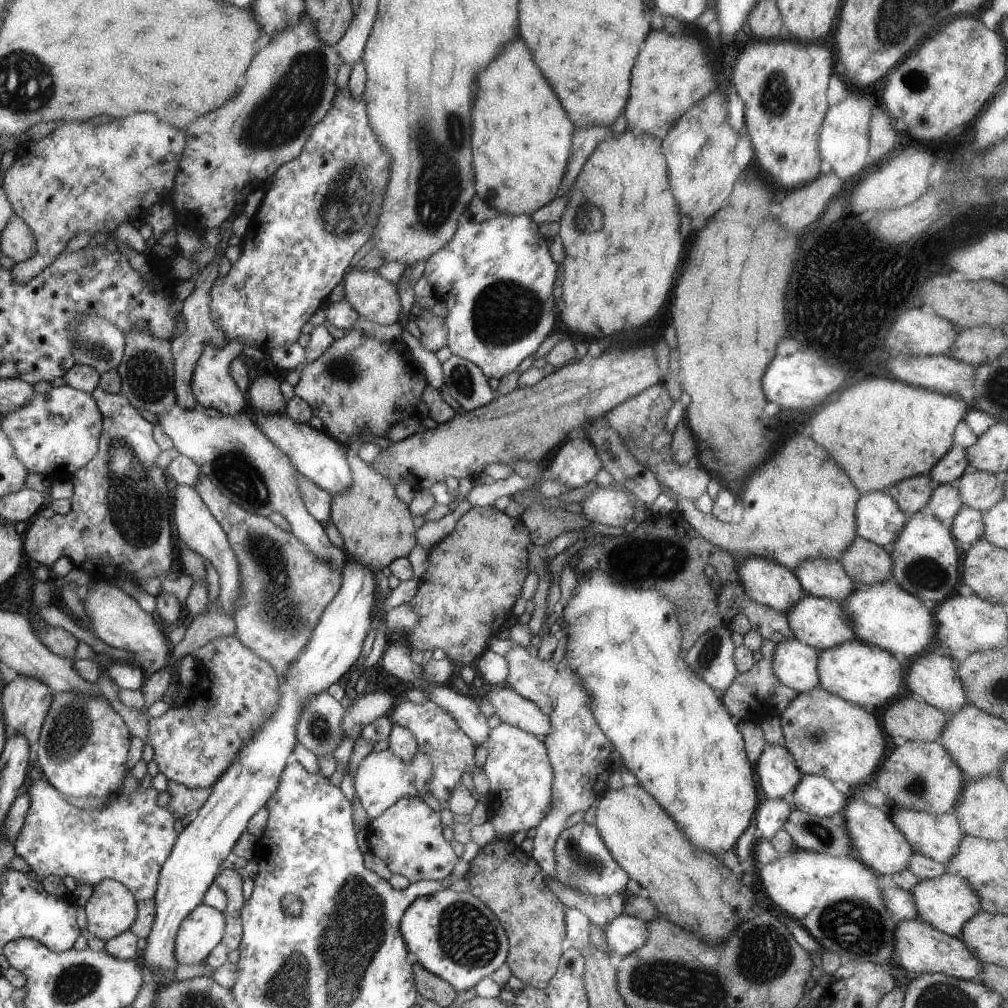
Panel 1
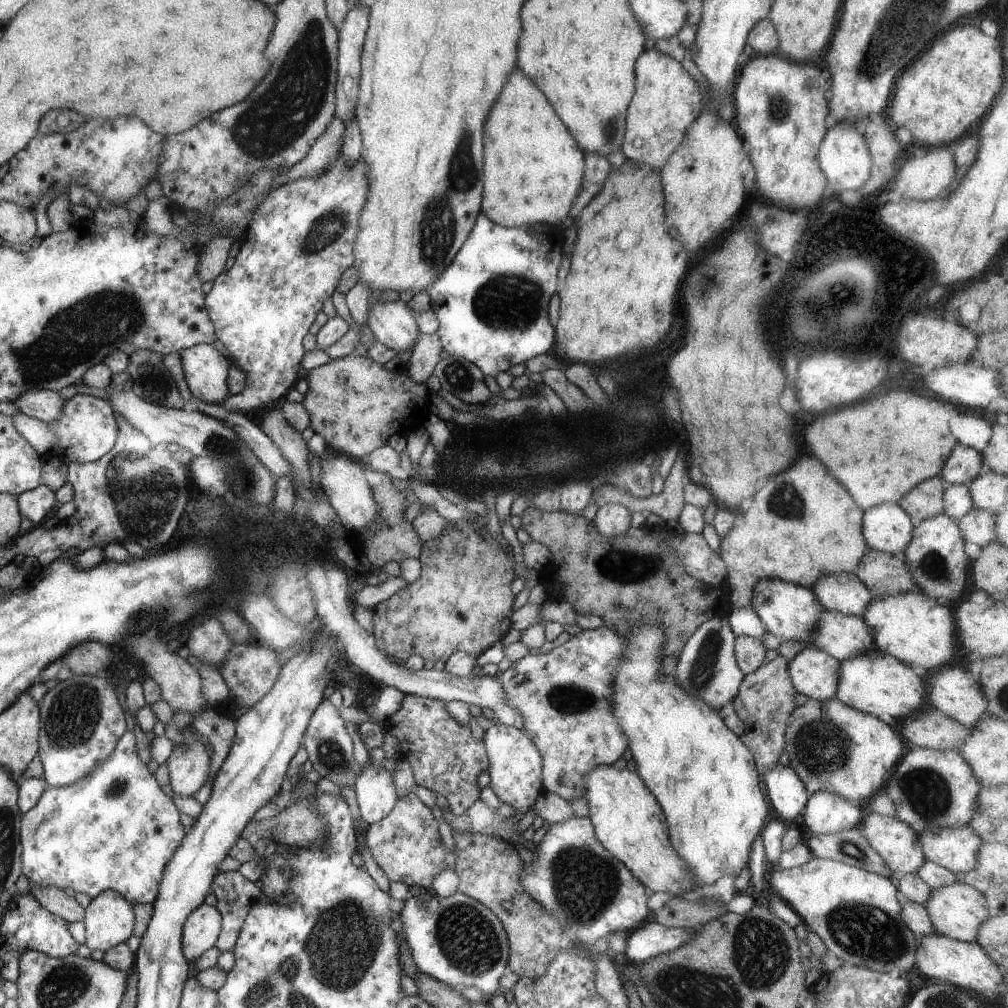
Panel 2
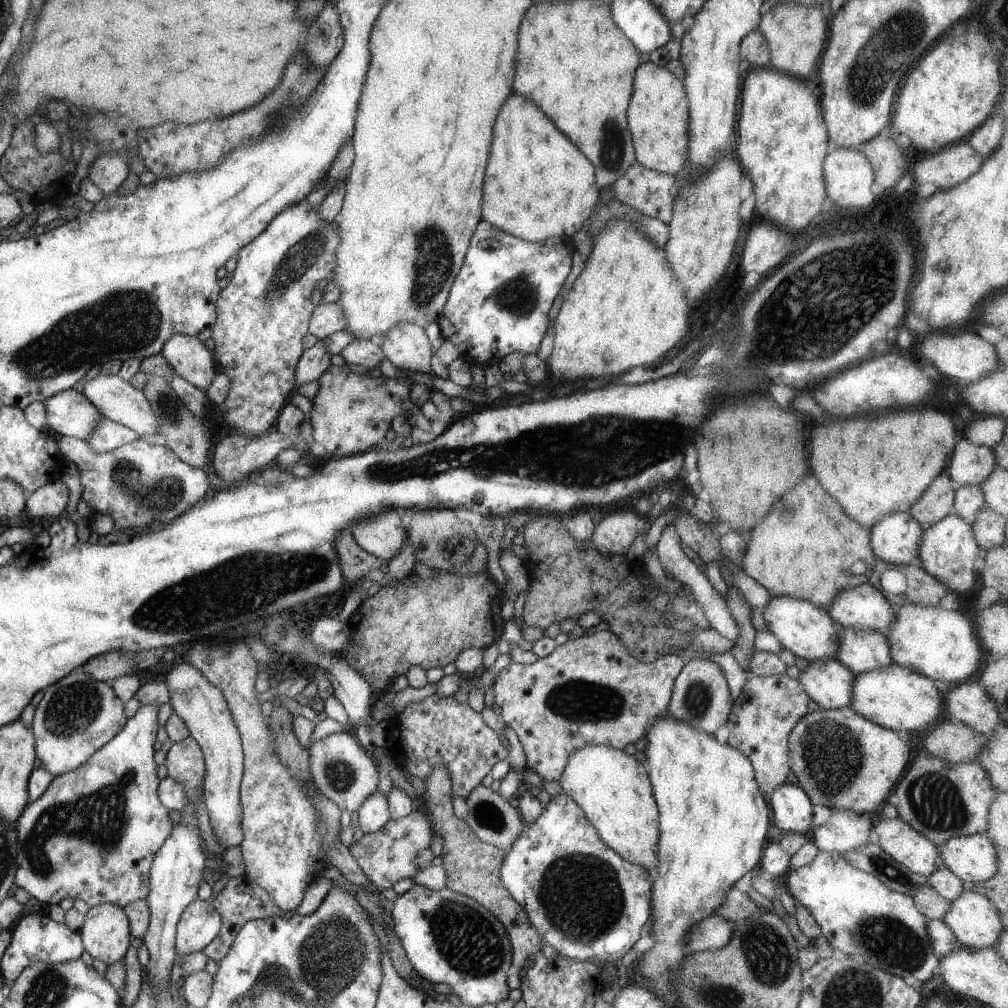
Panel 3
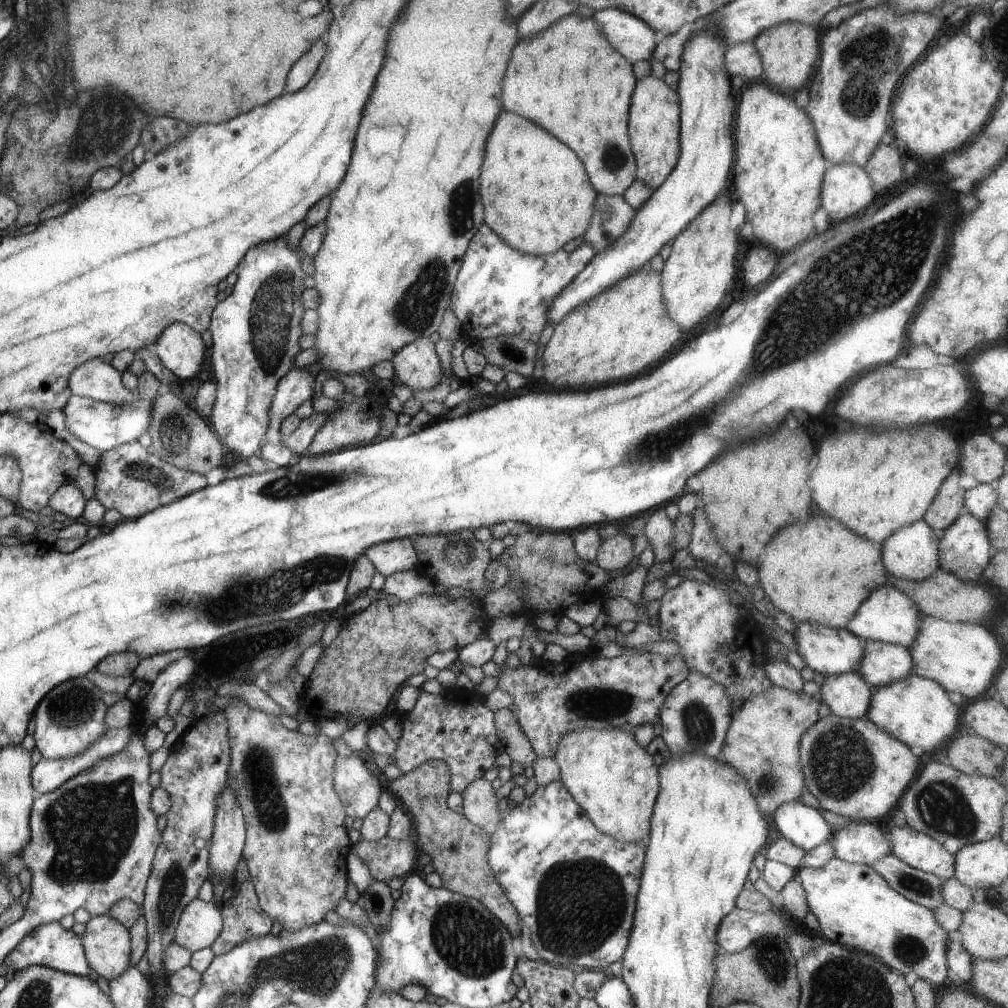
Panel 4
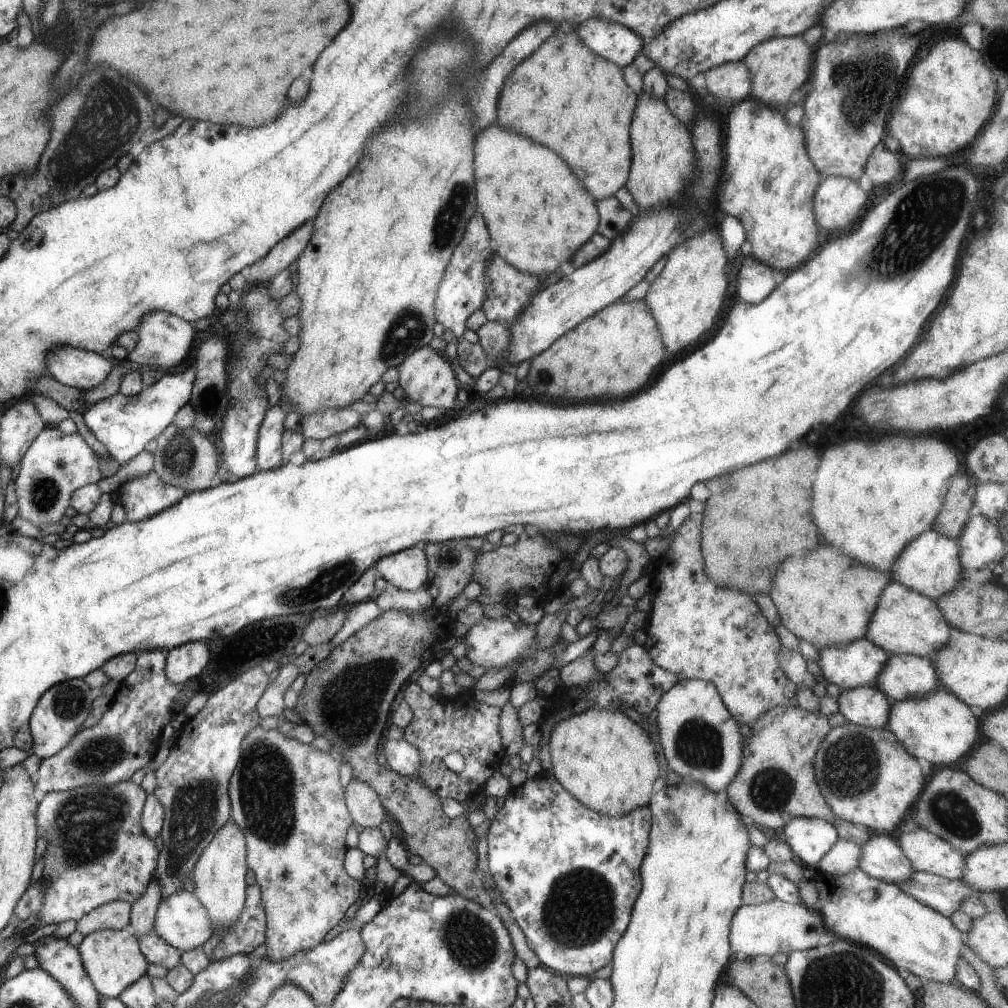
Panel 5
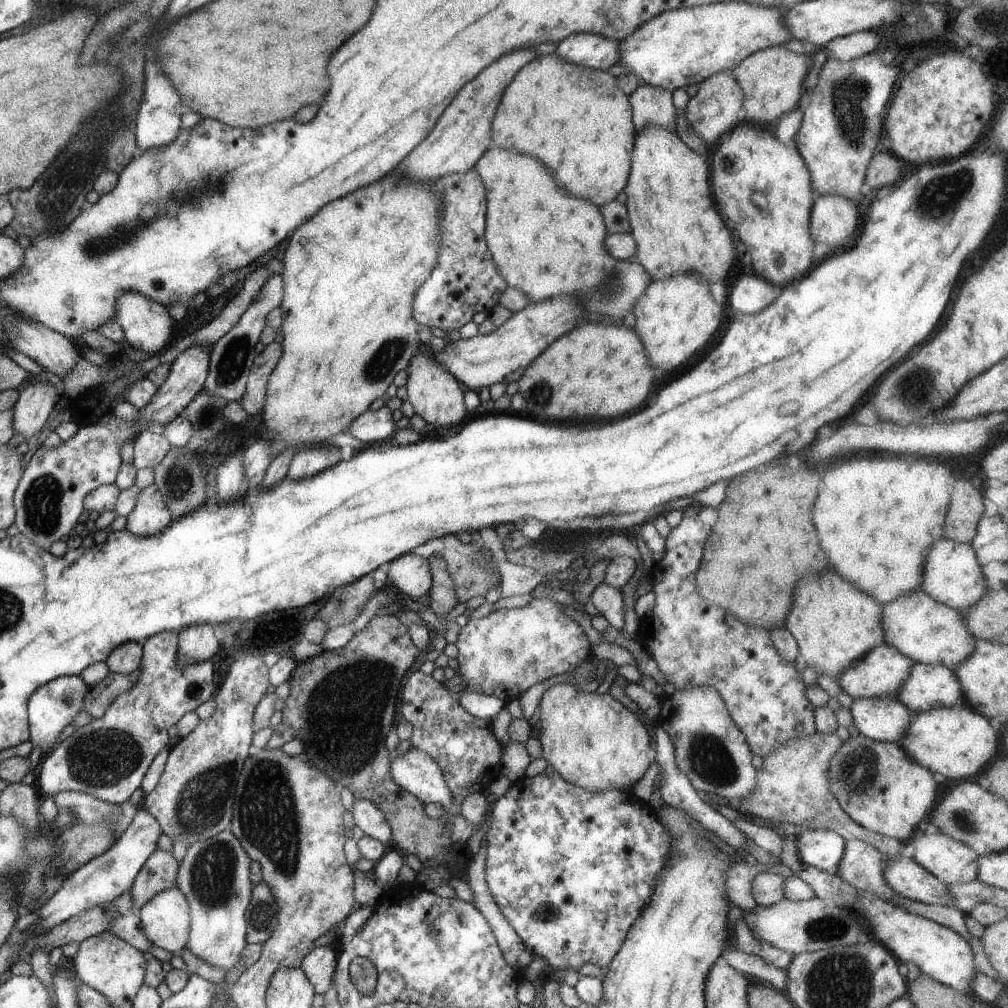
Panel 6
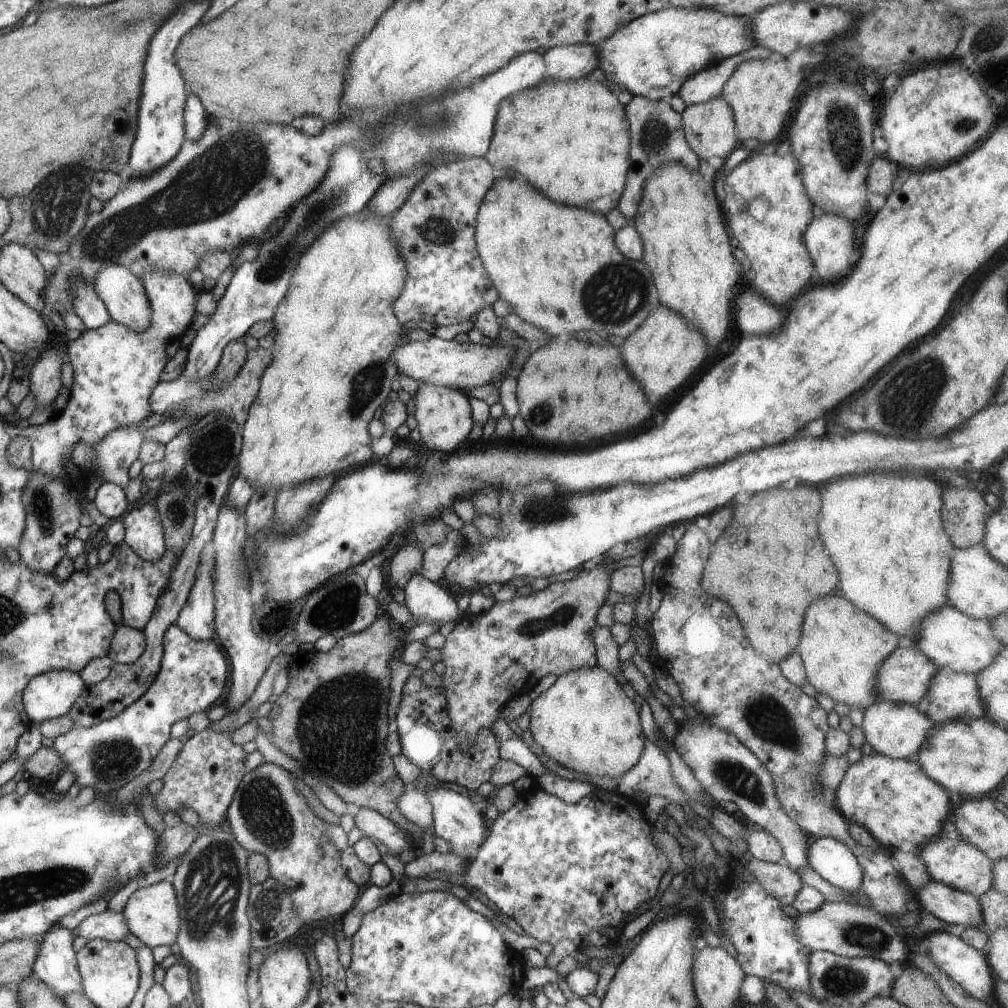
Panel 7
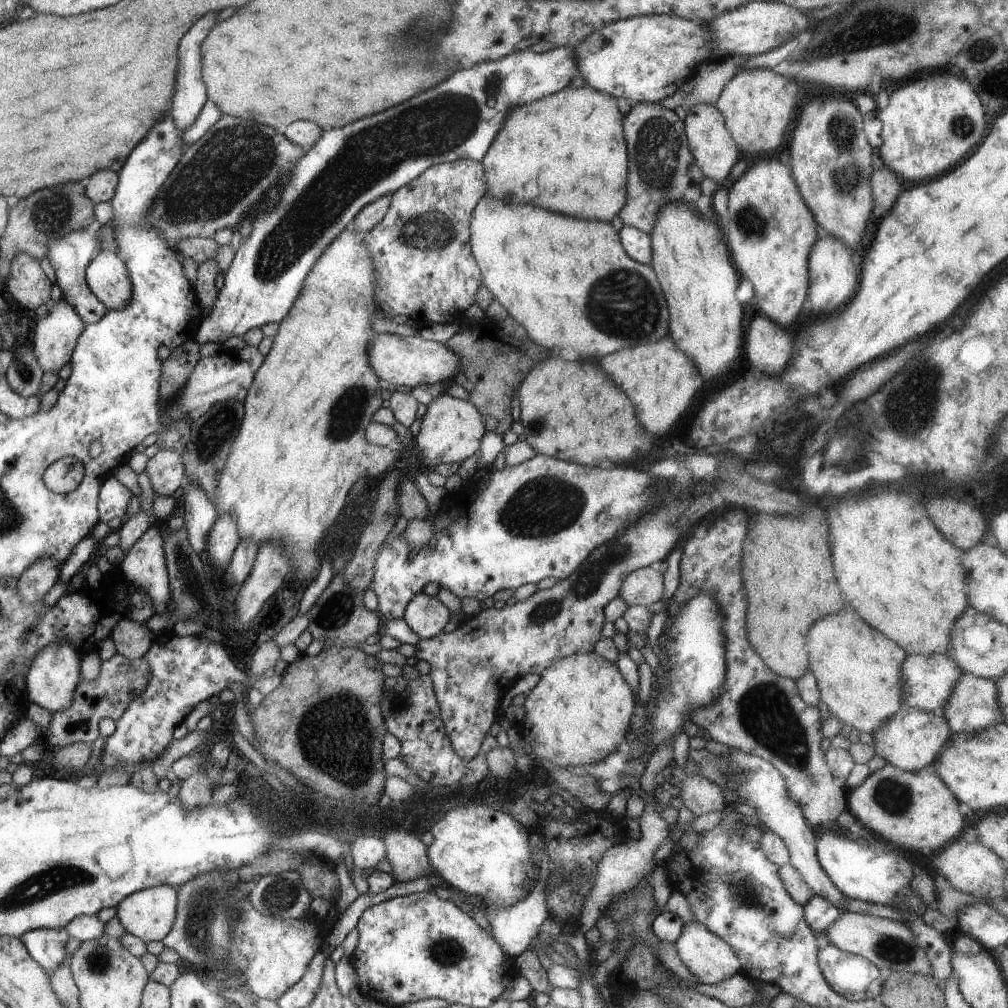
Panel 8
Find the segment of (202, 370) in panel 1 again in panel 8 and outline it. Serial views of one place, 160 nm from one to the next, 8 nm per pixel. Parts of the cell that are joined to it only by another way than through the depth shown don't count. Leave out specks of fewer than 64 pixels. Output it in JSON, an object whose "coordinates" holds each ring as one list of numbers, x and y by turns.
{"coordinates":[[107,249,100,250,85,272,87,285,108,310,124,310,133,298,133,284,126,260]]}

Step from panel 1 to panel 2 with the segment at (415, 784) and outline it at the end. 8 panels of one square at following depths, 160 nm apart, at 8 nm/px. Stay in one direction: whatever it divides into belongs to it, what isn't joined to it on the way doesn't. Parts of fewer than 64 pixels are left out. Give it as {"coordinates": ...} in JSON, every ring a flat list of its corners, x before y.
{"coordinates":[[379,760,369,761,354,785,360,819,368,825,390,814,399,800,390,772,384,770,380,763]]}

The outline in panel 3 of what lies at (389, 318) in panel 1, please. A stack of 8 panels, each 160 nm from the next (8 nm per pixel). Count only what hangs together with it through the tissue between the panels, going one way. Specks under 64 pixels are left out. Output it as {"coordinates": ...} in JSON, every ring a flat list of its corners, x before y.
{"coordinates":[[400,322,382,342,385,357,400,370,431,374,432,346,424,330,414,322]]}

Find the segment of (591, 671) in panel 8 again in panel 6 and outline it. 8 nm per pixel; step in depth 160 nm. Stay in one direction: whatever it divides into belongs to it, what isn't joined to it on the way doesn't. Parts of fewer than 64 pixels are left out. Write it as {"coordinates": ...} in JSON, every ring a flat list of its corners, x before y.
{"coordinates":[[554,684,543,694,537,709,541,712,542,729,537,738,542,747,541,756,567,783,588,792,630,790,638,784,653,761,653,738,650,730,612,695,596,696,592,686,575,687]]}

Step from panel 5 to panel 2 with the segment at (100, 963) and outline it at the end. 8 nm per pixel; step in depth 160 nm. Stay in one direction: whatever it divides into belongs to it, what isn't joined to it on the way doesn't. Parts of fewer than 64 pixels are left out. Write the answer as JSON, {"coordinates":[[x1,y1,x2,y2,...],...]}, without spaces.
{"coordinates":[[108,890,85,909,86,946,102,953,124,944,133,936,135,916,132,905,114,890]]}

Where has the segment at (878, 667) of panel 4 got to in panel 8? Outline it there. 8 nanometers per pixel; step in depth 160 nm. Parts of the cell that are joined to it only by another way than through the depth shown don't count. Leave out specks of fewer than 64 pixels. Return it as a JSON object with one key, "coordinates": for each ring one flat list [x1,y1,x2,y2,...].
{"coordinates":[[962,673,955,682,950,698,943,706,942,716,952,733,975,733,1003,722,997,695,998,689,992,679]]}

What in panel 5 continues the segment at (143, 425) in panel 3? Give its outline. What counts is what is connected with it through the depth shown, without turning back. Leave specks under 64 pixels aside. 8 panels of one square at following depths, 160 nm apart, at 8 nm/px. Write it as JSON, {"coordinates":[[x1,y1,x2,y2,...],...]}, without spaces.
{"coordinates":[[63,347,47,355,49,374,63,385,87,391,106,382,115,361,109,355]]}

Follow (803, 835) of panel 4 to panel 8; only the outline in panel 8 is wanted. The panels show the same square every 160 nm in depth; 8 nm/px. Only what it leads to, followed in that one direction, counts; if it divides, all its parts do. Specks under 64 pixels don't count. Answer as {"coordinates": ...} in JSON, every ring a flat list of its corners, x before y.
{"coordinates":[[834,826,828,831,816,829,816,834,817,841,815,851,818,862,822,870,830,877,834,886,836,886,845,897,858,898,860,900,866,900,866,902,879,902,880,904,890,906,896,906,902,903,907,909,914,911,920,916,925,912,927,905,922,904,920,897,915,896,911,890,910,883,912,878,920,871,919,869,914,869,909,852,900,855,898,852,889,852,881,847,874,847,873,842,856,842,847,836,848,830,842,830,840,826]]}

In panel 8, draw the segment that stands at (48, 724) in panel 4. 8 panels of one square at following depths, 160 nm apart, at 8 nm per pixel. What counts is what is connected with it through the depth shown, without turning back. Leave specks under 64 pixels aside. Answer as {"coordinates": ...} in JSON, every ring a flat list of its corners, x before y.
{"coordinates":[[54,643,42,649,33,661,25,678,25,701,46,708,50,713,61,713,75,700,75,691,81,682,81,656,69,643]]}

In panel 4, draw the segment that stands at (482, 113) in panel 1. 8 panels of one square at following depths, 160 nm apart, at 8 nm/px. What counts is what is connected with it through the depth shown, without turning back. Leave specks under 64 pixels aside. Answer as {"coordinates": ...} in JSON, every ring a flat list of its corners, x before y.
{"coordinates":[[502,112,498,116,486,144,480,176,480,196,484,204,483,224,498,232,506,244,531,255,552,254,554,250,560,250,568,240,586,232,594,214,597,193,592,183,588,182,588,174,574,150,518,114]]}

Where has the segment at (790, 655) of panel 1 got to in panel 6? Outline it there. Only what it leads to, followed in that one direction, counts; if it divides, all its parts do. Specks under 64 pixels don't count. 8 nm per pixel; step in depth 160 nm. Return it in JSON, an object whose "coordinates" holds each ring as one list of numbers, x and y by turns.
{"coordinates":[[895,696,854,699,849,709,859,734,887,743,899,743,914,715]]}

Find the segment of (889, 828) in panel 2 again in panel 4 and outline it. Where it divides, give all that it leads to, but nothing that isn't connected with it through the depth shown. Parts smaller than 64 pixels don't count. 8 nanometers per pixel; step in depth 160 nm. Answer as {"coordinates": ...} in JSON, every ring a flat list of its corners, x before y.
{"coordinates":[[904,825,894,827,887,832,890,834,889,845,891,853,896,855,902,862,908,863,912,868,933,874,941,879,949,879,955,876,954,855,946,850,939,842,926,834,914,830,911,826]]}

